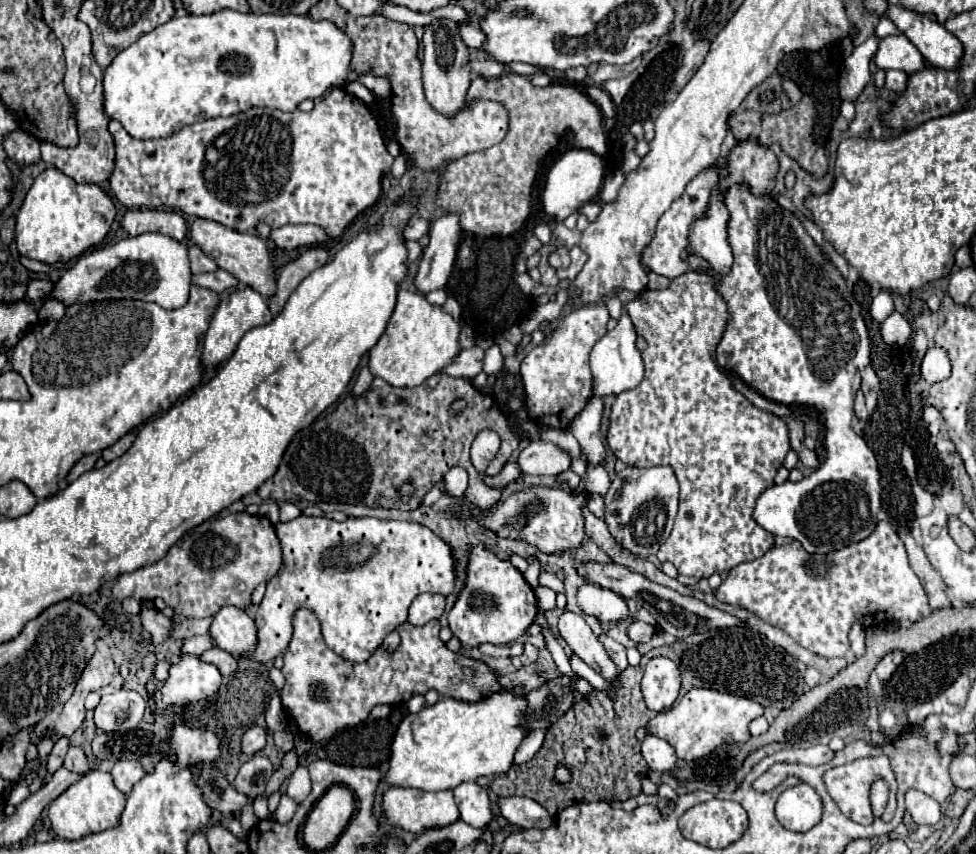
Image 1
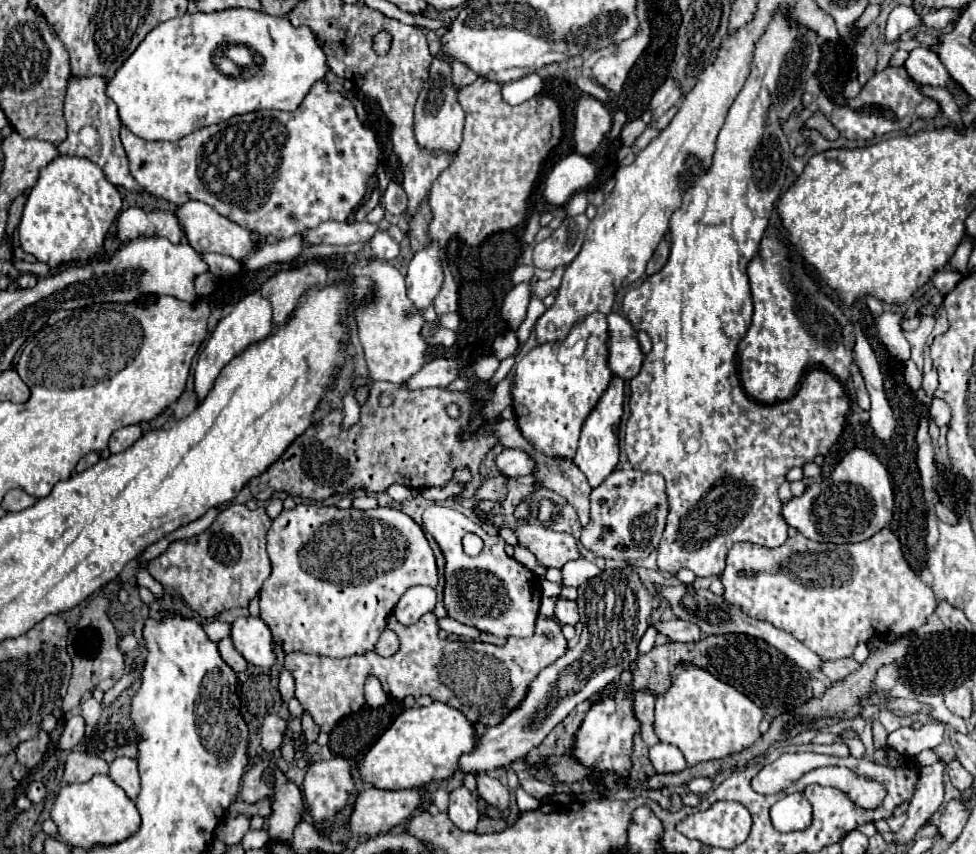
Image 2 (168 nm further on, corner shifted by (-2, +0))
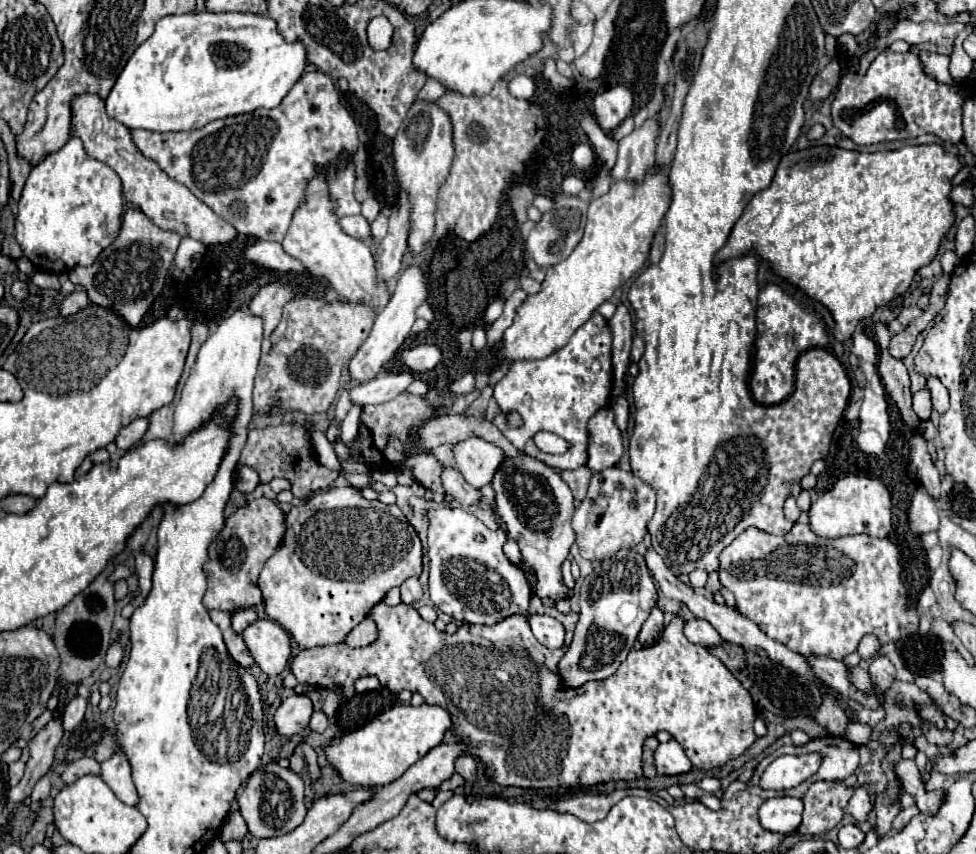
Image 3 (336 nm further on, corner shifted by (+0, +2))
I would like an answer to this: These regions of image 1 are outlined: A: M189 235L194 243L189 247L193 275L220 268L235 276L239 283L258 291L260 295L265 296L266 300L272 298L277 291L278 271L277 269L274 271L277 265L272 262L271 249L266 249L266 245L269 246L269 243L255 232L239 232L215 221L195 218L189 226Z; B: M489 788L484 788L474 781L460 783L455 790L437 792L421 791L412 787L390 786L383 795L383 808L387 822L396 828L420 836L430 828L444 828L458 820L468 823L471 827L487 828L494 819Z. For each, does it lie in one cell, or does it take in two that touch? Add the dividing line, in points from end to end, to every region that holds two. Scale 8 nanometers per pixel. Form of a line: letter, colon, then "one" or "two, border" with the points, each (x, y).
A: two, border (194, 244), (199, 246), (218, 267)
B: two, border (453, 790), (456, 805), (459, 819)

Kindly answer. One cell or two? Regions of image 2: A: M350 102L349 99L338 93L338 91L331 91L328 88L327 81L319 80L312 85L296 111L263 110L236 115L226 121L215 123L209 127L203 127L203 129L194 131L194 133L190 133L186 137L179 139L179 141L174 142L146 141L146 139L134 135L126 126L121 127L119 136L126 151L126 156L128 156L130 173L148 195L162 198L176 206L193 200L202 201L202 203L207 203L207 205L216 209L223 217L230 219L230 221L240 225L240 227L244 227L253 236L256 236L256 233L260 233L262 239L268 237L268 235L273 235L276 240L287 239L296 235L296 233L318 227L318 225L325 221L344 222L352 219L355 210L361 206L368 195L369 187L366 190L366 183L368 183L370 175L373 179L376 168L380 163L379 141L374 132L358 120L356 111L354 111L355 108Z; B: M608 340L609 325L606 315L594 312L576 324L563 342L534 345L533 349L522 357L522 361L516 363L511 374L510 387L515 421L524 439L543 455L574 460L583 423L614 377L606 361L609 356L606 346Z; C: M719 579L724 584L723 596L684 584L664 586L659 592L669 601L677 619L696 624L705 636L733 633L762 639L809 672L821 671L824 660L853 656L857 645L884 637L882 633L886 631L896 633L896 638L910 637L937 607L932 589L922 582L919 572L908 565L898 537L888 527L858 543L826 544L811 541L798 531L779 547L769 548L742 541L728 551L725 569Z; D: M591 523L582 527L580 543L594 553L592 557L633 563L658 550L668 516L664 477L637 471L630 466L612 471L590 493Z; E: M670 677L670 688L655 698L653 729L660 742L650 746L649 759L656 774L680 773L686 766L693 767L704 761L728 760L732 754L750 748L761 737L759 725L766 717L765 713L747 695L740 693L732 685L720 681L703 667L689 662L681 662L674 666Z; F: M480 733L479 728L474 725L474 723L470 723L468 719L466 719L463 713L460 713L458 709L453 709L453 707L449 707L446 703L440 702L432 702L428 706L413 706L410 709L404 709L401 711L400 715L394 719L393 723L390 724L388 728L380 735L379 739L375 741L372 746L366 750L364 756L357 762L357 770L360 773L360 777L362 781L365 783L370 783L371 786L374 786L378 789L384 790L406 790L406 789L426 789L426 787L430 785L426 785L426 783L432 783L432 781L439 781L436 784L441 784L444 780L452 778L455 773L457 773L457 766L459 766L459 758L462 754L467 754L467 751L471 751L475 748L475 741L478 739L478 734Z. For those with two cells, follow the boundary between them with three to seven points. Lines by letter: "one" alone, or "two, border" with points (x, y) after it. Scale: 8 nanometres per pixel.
A: one
B: one
C: two, border (723, 595), (746, 614), (786, 630), (823, 660)
D: one
E: two, border (660, 742), (665, 741), (673, 744), (681, 752), (687, 765)
F: one

